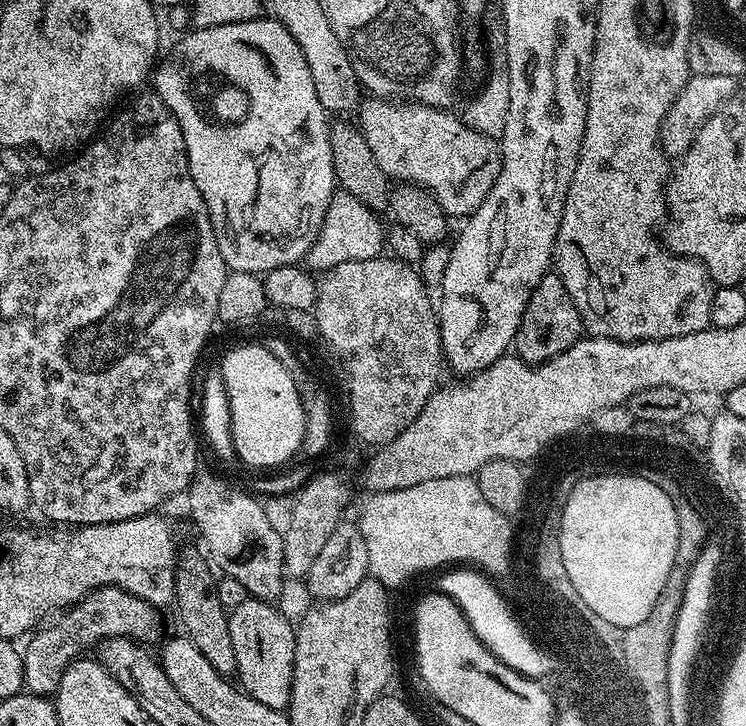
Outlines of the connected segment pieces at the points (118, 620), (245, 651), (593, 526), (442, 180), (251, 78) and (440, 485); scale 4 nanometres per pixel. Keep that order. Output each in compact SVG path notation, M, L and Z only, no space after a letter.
M109 586L86 593L80 603L73 604L61 615L64 616L61 620L54 621L49 628L41 627L27 637L28 645L23 645L22 648L24 688L31 695L51 697L68 665L83 653L80 652L83 648L90 647L95 640L103 642L113 636L122 636L137 642L159 641L160 616L156 612L159 612L157 605L121 588Z
M249 598L242 606L231 609L228 625L230 642L234 642L239 687L262 702L262 706L284 710L292 697L296 630L293 621L288 621L275 607L275 603Z
M584 479L570 491L562 510L560 540L562 563L566 573L578 590L579 597L590 610L606 622L623 628L633 628L654 610L666 578L676 561L678 550L678 518L674 514L674 502L656 500L656 492L648 492L648 484L636 482L596 482Z
M368 98L360 105L359 116L359 130L369 143L370 153L374 154L375 161L389 181L399 182L401 185L416 185L430 192L448 218L473 216L478 206L486 202L486 194L490 194L494 182L498 182L501 162L499 143L493 137L464 124L455 111L387 98Z
M241 18L236 20L233 24L210 26L209 28L198 28L189 31L187 34L181 35L177 40L180 41L173 46L172 53L168 56L168 65L165 66L164 73L160 76L160 84L164 87L164 89L159 89L158 94L162 98L162 102L166 102L166 106L174 114L174 118L178 118L178 126L182 130L184 141L186 142L186 154L188 155L190 174L194 178L194 186L198 186L198 190L202 194L202 198L208 207L210 222L212 223L212 229L216 235L218 250L222 254L222 258L227 262L229 269L233 272L255 272L257 274L263 274L269 272L270 270L274 270L278 266L286 266L287 264L299 265L301 261L307 257L309 250L311 250L314 246L314 242L322 230L322 222L326 218L326 210L332 204L332 198L338 191L338 185L334 172L334 162L332 161L330 150L330 116L329 113L325 112L322 102L318 102L318 93L314 91L314 78L310 78L310 66L306 66L306 58L302 56L302 50L298 46L298 42L294 42L294 38L288 33L286 26L282 26L279 20L275 18L261 18L258 20Z
M451 476L450 478L434 478L430 482L418 482L418 486L410 486L402 490L390 490L389 492L377 492L367 497L369 500L365 502L364 509L360 512L360 520L358 519L358 527L362 538L366 542L366 550L368 551L368 570L371 579L377 580L389 590L395 590L399 584L407 582L411 576L416 576L419 572L424 572L427 568L436 568L439 564L451 565L451 560L460 560L456 562L470 562L466 560L475 560L481 562L484 560L500 560L502 550L506 544L506 540L511 535L511 531L506 526L506 518L502 518L502 514L497 515L494 506L490 506L490 502L486 502L486 498L482 498L482 490L476 485L472 476Z

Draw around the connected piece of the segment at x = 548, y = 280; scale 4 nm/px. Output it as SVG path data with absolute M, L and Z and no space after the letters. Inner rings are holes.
M549 270L530 294L530 302L526 302L522 322L516 331L515 355L528 364L541 364L574 346L581 336L578 306L574 306L574 298L570 298L560 275L555 270Z

